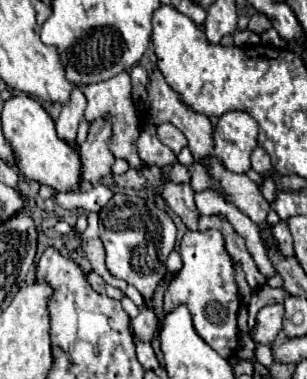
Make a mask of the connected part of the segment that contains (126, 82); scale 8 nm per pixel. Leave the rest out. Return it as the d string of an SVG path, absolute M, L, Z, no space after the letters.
M126 72L118 74L116 78L110 78L108 82L98 82L98 84L92 84L92 86L84 86L82 92L88 98L86 120L92 122L92 120L96 120L100 116L110 116L112 118L112 140L110 140L112 154L116 158L128 160L128 164L134 166L134 168L142 168L142 162L140 162L140 158L136 154L136 144L134 144L138 134L140 134L140 124L138 124L138 114L136 114L130 90L132 90L130 76Z

